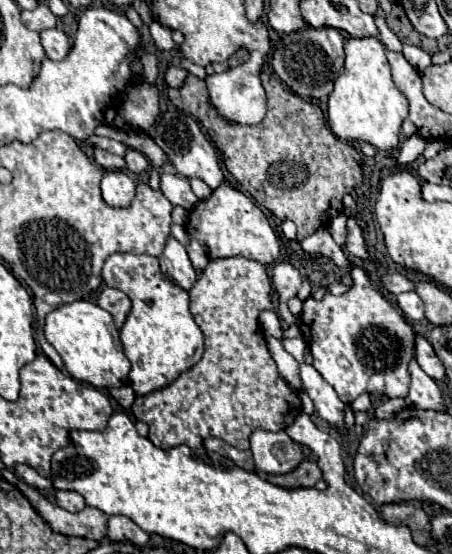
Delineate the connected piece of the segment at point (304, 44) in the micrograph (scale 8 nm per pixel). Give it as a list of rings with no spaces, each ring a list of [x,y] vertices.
[[[304,27],[294,33],[282,33],[280,45],[272,55],[272,69],[290,87],[292,93],[304,99],[322,99],[332,93],[334,81],[344,67],[345,39],[338,29],[331,27]]]

